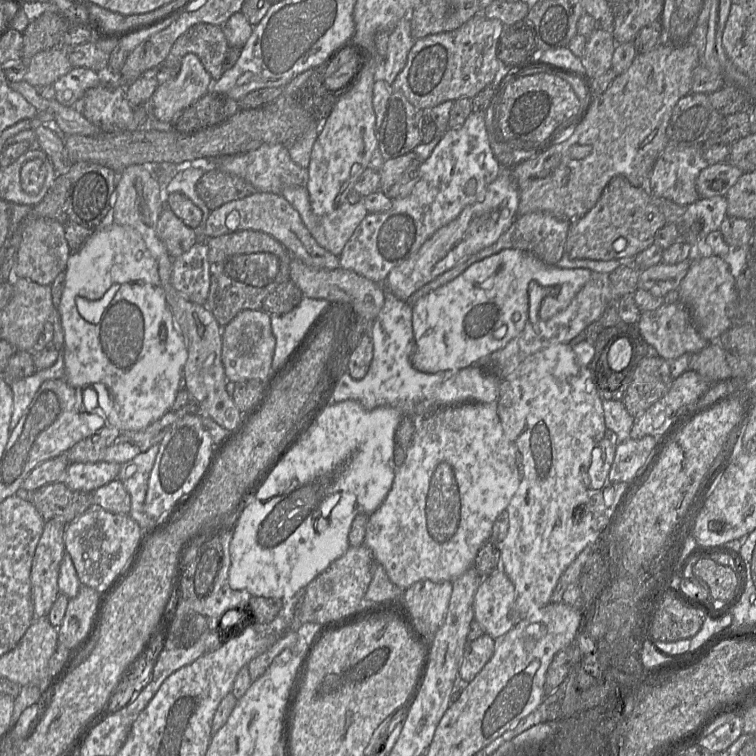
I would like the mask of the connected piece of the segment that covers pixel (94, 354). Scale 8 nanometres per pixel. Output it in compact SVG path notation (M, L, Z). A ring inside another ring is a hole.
M114 223L109 227L95 229L83 247L71 253L64 273L65 284L58 311L61 315L64 333L65 379L76 390L76 409L82 420L86 422L92 431L90 436L104 427L114 427L122 431L140 431L147 428L171 410L177 393L182 388L183 368L188 358L188 351L183 340L182 331L174 319L171 309L166 302L162 286L160 285L157 262L151 256L141 236L134 229ZM95 383L105 385L111 395L112 410L108 415L102 408L92 411L84 410L82 412L82 395L78 387Z

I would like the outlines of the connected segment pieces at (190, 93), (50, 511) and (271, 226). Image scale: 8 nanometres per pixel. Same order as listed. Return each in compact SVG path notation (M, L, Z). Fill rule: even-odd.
M188 53L181 58L181 68L177 76L165 83L159 84L149 101L142 104L146 114L152 114L158 120L172 122L181 112L195 101L210 92L213 79L197 55Z
M58 481L44 485L32 494L31 503L45 521L74 521L93 506L92 493L75 491Z
M256 192L245 198L234 200L211 210L199 229L200 237L217 237L242 230L264 232L279 241L293 256L305 265L334 270L340 266L338 256L322 248L303 223L299 212L282 196L270 192Z

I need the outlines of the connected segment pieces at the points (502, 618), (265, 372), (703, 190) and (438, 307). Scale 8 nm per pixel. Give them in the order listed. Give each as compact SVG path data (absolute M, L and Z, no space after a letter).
M501 568L482 579L473 609L474 619L493 639L505 635L520 621L514 585Z
M262 309L242 310L226 326L222 327L222 363L225 374L230 382L258 380L263 382L262 388L268 383L276 369L272 369L275 349L275 336L271 328L271 316Z
M729 161L710 164L700 172L696 180L699 198L726 196L743 173Z
M504 249L475 262L454 280L431 291L412 305L415 349L411 355L411 364L424 373L456 372L470 367L503 348L523 331L528 321L529 286L532 282L547 289L547 296L541 302L538 315L541 320L549 320L567 308L591 276L592 271L588 269L550 266L535 255L518 249Z

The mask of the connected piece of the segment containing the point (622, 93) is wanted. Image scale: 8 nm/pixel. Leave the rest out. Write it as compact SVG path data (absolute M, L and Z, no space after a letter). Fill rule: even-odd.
M659 44L648 52L638 52L631 66L624 73L617 75L608 89L602 95L596 96L596 100L586 119L567 140L558 143L545 152L539 152L538 155L512 168L512 176L516 181L520 197L517 209L518 216L533 212L543 212L572 222L583 217L595 206L601 197L604 188L615 176L625 177L633 186L646 187L656 160L668 145L667 127L672 116L673 109L682 97L691 92L693 72L699 65L700 60L697 50L690 44L685 46L669 46Z

